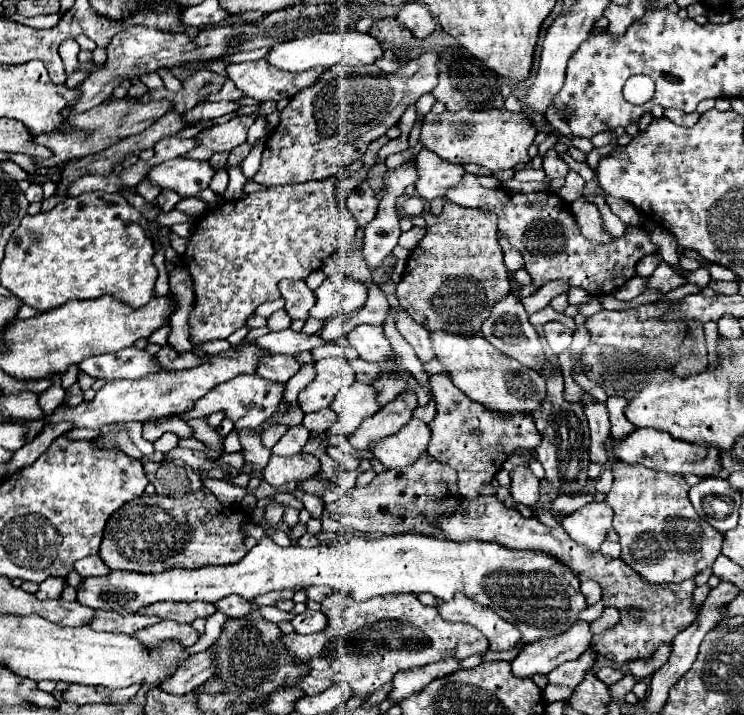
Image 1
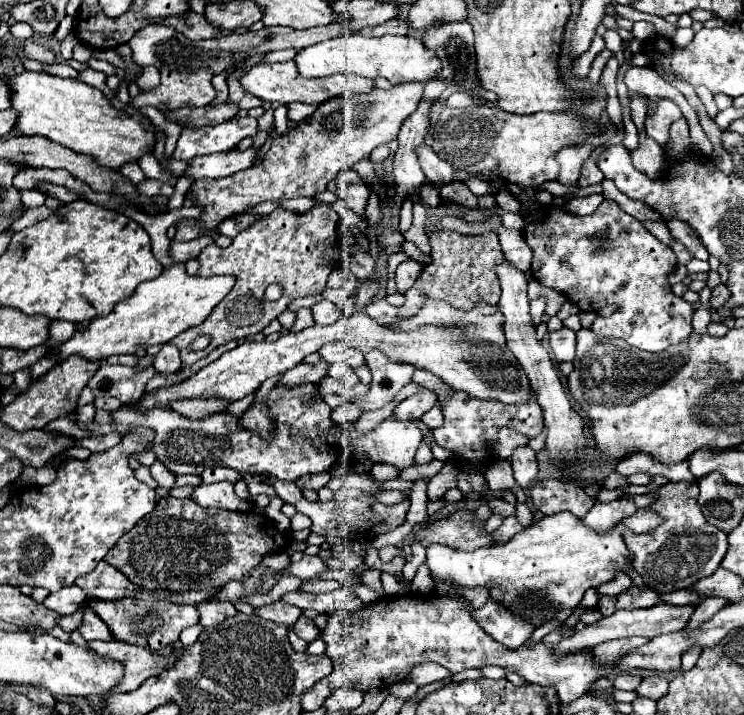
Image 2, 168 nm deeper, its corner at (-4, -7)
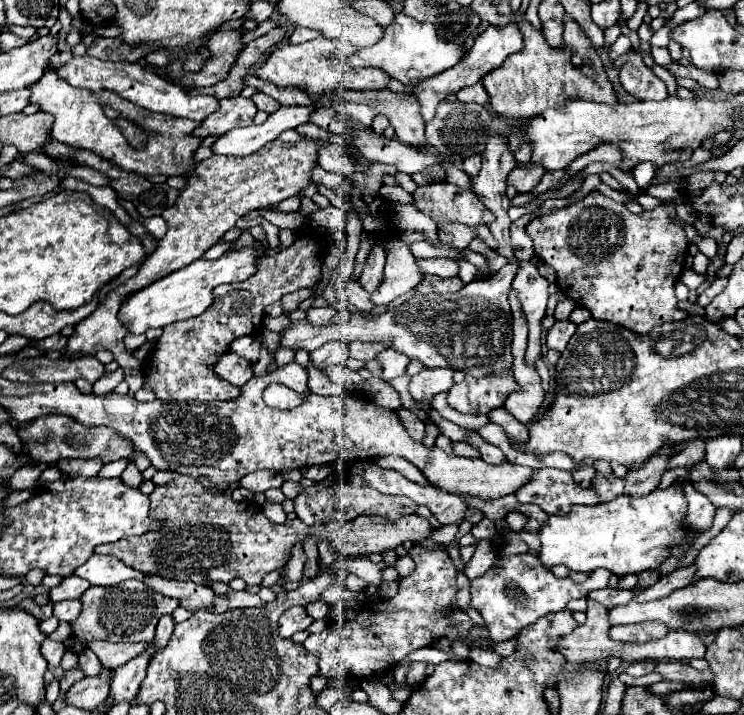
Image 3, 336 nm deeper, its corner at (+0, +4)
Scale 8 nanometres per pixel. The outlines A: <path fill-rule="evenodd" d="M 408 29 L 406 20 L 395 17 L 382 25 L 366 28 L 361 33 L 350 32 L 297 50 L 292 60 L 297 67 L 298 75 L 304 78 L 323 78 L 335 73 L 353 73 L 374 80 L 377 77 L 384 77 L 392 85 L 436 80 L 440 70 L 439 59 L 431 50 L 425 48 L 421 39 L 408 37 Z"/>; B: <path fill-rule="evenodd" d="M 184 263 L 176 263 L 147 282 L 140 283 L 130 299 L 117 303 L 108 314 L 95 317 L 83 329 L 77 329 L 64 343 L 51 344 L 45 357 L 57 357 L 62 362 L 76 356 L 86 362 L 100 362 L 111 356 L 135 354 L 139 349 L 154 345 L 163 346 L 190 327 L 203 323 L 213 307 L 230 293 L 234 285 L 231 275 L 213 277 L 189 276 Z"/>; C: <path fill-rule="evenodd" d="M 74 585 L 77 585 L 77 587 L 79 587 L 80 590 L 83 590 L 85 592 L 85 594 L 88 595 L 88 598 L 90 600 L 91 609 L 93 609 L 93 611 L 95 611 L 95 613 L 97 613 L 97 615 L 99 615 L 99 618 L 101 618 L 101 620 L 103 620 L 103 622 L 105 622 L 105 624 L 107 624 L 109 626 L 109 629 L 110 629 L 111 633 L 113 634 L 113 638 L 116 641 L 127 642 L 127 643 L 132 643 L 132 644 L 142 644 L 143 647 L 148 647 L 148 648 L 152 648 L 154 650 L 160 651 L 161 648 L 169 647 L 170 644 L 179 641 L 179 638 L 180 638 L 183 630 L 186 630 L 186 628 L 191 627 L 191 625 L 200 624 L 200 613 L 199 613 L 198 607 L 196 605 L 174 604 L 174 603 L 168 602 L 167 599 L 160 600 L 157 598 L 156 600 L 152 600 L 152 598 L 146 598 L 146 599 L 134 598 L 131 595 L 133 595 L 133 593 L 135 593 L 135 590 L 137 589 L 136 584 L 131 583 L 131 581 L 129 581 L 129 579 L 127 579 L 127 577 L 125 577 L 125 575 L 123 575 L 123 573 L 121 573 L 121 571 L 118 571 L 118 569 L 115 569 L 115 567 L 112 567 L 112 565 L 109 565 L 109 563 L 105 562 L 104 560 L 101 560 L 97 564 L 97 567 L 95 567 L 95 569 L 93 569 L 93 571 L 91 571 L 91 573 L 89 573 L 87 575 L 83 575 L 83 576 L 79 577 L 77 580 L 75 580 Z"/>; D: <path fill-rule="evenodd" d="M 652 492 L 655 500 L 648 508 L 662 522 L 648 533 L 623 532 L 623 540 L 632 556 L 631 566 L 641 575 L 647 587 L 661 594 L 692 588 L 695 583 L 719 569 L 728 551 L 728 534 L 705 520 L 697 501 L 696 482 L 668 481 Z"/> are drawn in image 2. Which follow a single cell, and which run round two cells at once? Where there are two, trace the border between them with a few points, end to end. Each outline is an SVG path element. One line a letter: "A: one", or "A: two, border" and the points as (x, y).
A: two, border (361, 33), (368, 37), (377, 37), (388, 33), (406, 36)
B: one
C: two, border (131, 596), (112, 600), (101, 600), (91, 597), (89, 599)
D: one

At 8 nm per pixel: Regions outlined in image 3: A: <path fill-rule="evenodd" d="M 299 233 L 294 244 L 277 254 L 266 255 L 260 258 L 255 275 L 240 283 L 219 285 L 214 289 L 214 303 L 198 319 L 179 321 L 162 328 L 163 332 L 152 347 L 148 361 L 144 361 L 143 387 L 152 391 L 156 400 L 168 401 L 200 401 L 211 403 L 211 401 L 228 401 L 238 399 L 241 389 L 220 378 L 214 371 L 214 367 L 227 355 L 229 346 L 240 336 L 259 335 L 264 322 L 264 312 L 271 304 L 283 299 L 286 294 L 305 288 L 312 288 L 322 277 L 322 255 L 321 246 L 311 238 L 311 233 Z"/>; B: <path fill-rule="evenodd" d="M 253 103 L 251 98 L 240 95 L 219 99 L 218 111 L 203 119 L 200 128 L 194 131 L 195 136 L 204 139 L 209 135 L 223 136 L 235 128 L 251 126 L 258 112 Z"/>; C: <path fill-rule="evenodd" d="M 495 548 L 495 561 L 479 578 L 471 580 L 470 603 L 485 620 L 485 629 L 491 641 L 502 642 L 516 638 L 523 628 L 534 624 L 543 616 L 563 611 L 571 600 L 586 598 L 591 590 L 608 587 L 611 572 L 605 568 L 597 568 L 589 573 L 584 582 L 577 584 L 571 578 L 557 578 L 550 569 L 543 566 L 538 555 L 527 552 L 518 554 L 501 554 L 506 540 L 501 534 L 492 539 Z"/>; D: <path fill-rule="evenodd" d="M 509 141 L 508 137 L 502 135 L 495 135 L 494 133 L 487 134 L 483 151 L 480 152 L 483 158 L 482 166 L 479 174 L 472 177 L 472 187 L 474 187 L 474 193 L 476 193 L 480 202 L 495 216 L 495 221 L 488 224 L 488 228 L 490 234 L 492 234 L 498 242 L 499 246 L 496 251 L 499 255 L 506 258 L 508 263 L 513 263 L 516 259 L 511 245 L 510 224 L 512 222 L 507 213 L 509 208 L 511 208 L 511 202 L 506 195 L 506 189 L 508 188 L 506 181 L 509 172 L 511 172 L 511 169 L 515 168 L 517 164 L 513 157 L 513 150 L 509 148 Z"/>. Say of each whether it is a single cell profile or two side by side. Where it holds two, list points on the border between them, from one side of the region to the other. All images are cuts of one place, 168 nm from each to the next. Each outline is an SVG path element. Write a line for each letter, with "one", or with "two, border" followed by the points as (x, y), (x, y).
A: one
B: one
C: one
D: one

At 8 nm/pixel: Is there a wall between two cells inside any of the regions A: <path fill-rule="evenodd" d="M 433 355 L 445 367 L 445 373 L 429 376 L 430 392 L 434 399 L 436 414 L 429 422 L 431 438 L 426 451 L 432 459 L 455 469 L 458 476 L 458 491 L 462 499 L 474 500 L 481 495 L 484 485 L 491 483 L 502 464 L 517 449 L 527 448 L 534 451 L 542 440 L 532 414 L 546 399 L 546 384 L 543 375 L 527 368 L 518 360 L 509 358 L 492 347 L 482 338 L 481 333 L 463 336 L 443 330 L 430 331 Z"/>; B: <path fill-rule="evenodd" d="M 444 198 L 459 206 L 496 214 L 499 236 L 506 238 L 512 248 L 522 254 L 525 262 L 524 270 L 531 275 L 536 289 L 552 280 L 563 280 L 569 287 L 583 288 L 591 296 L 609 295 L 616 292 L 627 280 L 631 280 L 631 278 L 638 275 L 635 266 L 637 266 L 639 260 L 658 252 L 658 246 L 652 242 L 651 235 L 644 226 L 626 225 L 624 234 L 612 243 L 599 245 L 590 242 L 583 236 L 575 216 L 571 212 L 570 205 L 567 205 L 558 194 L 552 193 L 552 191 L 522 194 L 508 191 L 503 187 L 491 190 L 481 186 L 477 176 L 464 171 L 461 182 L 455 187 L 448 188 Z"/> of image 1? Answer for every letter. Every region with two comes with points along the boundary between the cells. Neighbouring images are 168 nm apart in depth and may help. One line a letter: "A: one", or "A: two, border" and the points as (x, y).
A: two, border (445, 373), (468, 397), (484, 407), (505, 413), (531, 414)
B: one

